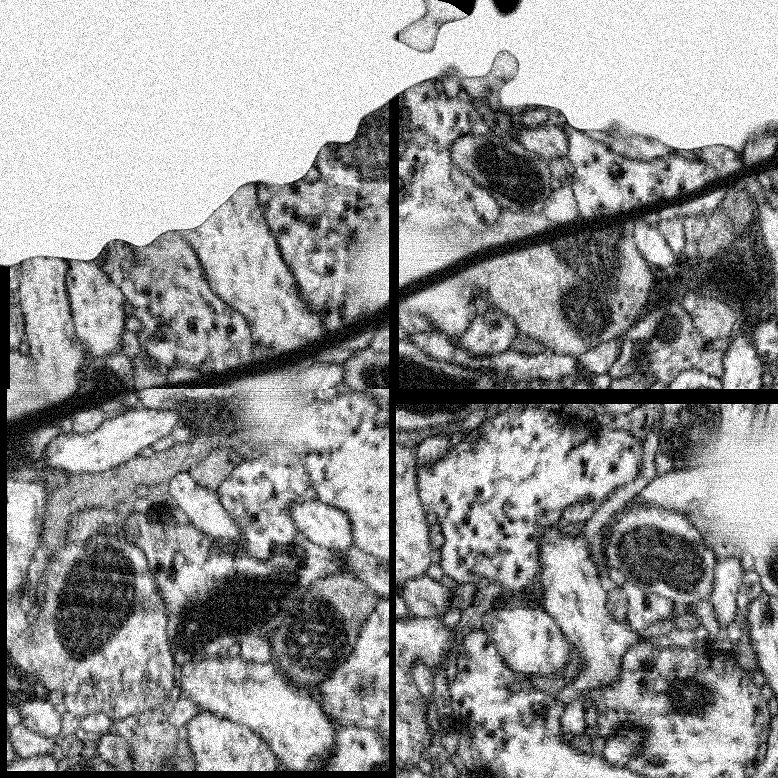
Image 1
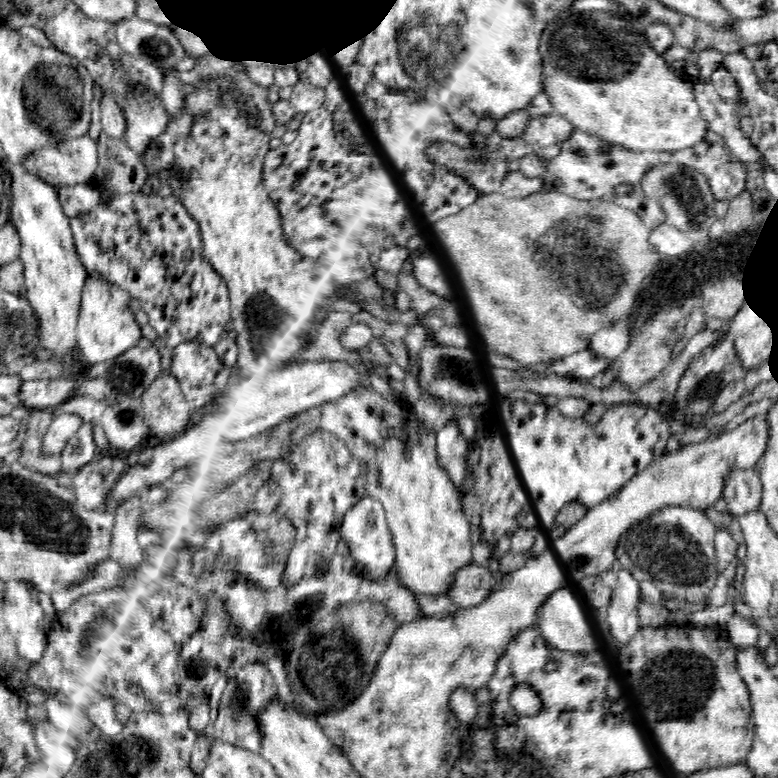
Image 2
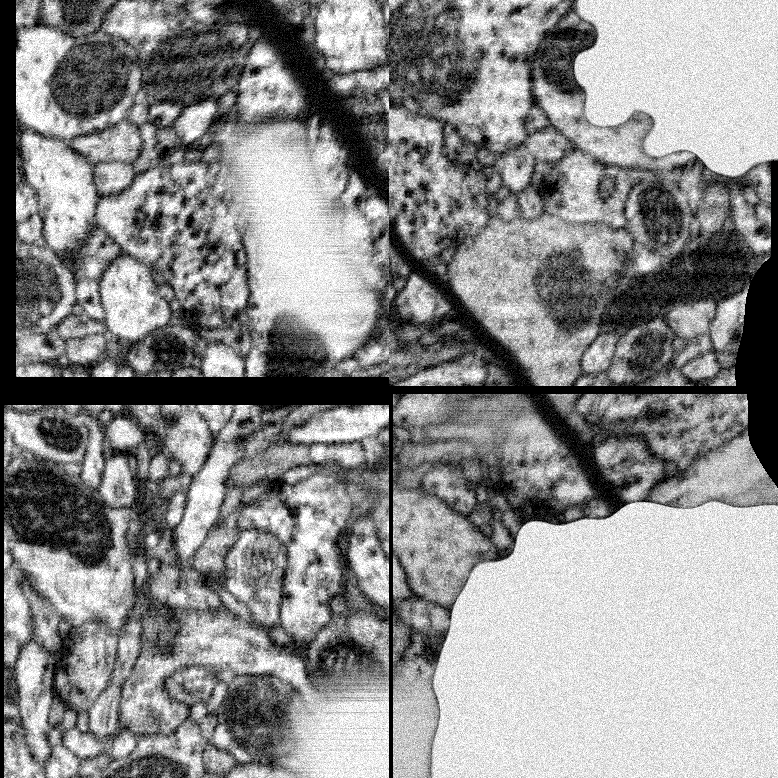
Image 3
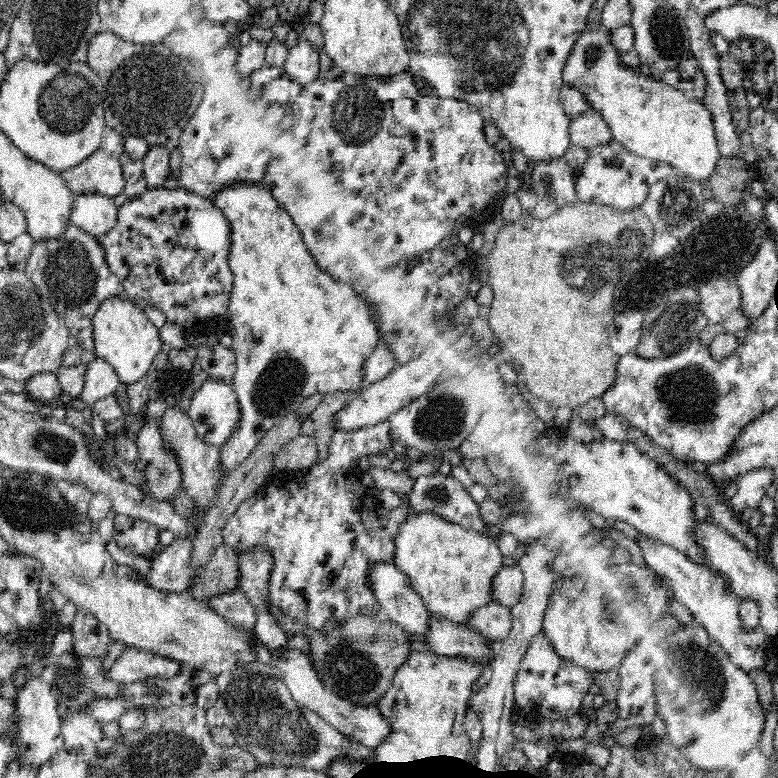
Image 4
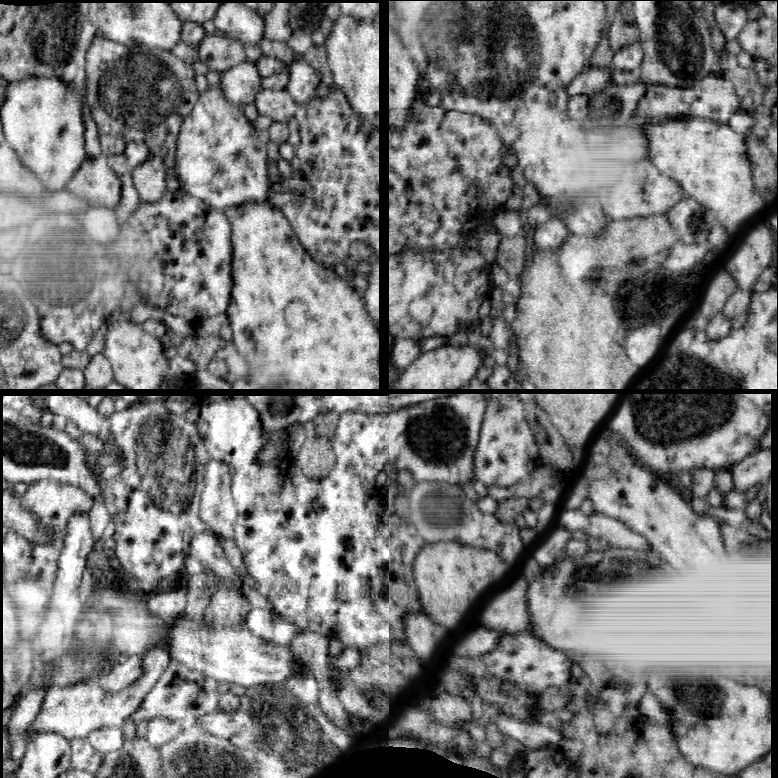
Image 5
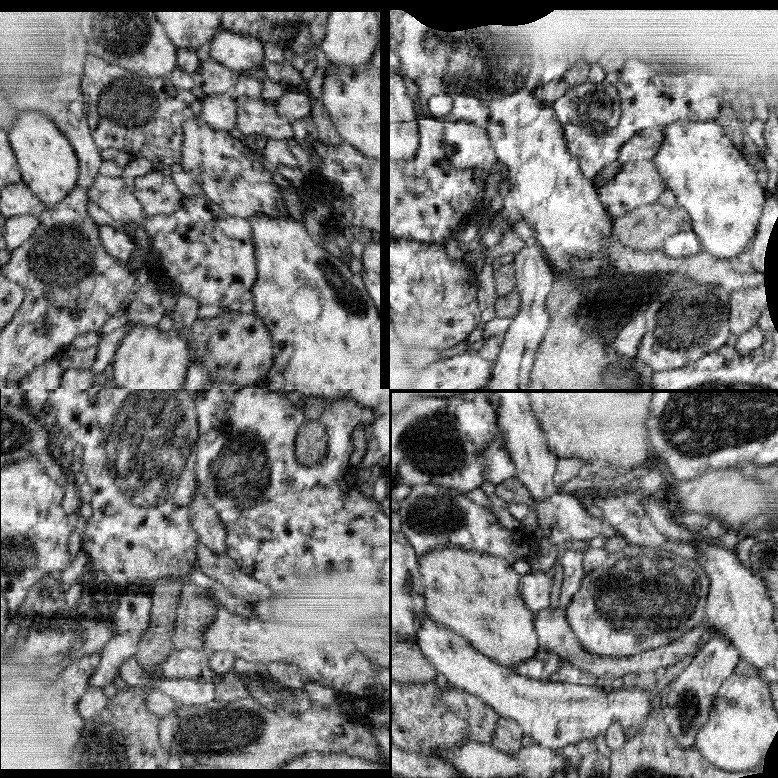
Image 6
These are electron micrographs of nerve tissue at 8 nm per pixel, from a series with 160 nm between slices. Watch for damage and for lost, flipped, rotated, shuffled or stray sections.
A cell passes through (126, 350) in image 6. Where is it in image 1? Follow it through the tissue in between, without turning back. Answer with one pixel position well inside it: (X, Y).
(98, 305)

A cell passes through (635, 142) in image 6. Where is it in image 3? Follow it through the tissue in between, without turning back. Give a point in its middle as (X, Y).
(549, 146)

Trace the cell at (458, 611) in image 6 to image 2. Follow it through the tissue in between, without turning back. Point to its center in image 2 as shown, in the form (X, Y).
(427, 518)

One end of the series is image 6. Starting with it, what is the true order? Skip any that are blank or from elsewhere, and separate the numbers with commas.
6, 5, 4, 3, 2, 1

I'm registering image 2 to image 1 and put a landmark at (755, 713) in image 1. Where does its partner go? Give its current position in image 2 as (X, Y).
(738, 696)

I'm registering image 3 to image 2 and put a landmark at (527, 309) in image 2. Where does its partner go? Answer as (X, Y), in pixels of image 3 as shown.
(518, 336)

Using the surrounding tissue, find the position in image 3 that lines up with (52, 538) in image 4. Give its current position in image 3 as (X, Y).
(63, 540)

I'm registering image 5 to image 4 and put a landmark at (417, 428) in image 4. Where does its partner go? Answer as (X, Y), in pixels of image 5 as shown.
(413, 433)

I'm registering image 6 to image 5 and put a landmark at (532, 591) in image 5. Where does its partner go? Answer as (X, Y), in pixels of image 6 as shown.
(558, 606)

